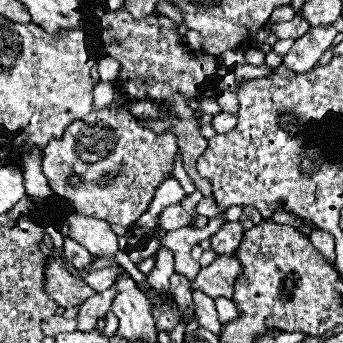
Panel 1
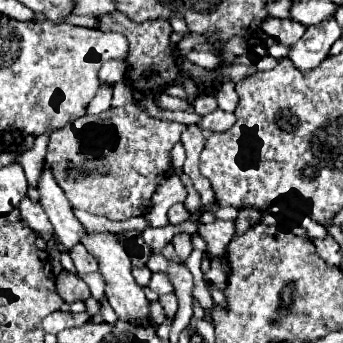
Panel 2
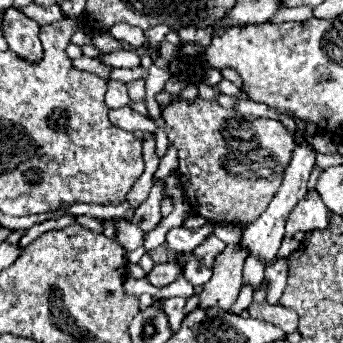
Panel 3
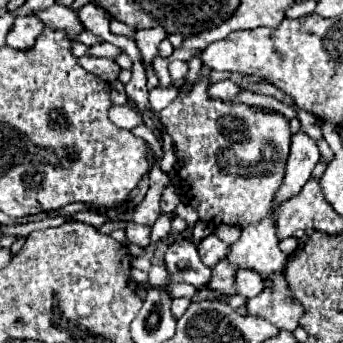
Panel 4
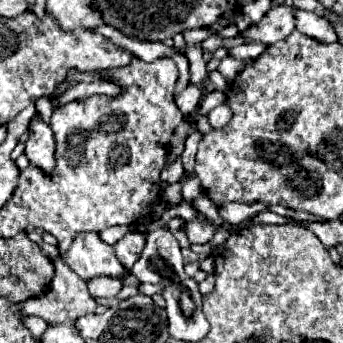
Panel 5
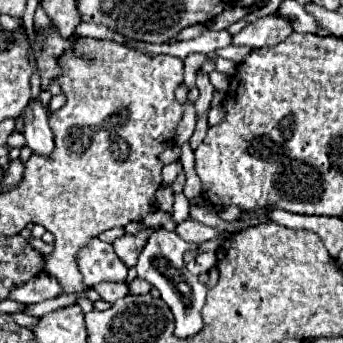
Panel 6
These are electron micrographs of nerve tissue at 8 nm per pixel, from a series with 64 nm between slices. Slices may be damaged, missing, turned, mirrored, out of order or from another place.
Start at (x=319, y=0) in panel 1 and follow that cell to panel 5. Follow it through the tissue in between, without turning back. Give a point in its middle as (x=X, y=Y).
(x=278, y=25)

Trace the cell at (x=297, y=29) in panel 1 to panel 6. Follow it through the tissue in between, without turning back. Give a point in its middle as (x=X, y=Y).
(x=297, y=128)

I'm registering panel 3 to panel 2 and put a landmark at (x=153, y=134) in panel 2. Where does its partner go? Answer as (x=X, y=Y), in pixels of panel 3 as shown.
(x=189, y=134)

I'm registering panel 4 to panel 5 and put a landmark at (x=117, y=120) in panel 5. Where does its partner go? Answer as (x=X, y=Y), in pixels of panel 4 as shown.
(x=225, y=120)

